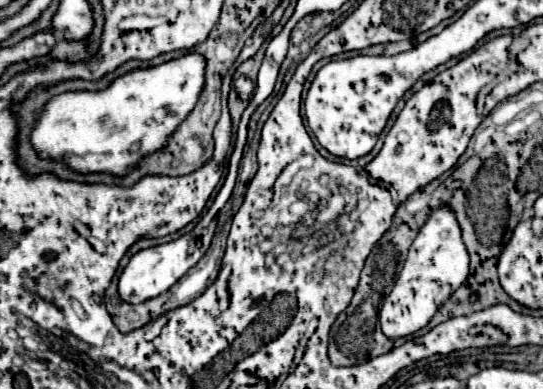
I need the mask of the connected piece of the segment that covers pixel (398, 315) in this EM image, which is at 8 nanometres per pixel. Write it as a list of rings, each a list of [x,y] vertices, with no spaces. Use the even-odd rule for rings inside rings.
[[[443,206],[429,216],[427,224],[421,228],[409,248],[405,266],[379,312],[383,334],[389,338],[401,338],[427,326],[439,306],[443,306],[443,302],[447,302],[447,298],[467,280],[467,274],[469,254],[461,240],[459,224],[455,222],[455,216],[451,214],[449,206]],[[433,250],[437,250],[435,256],[431,256]]]

